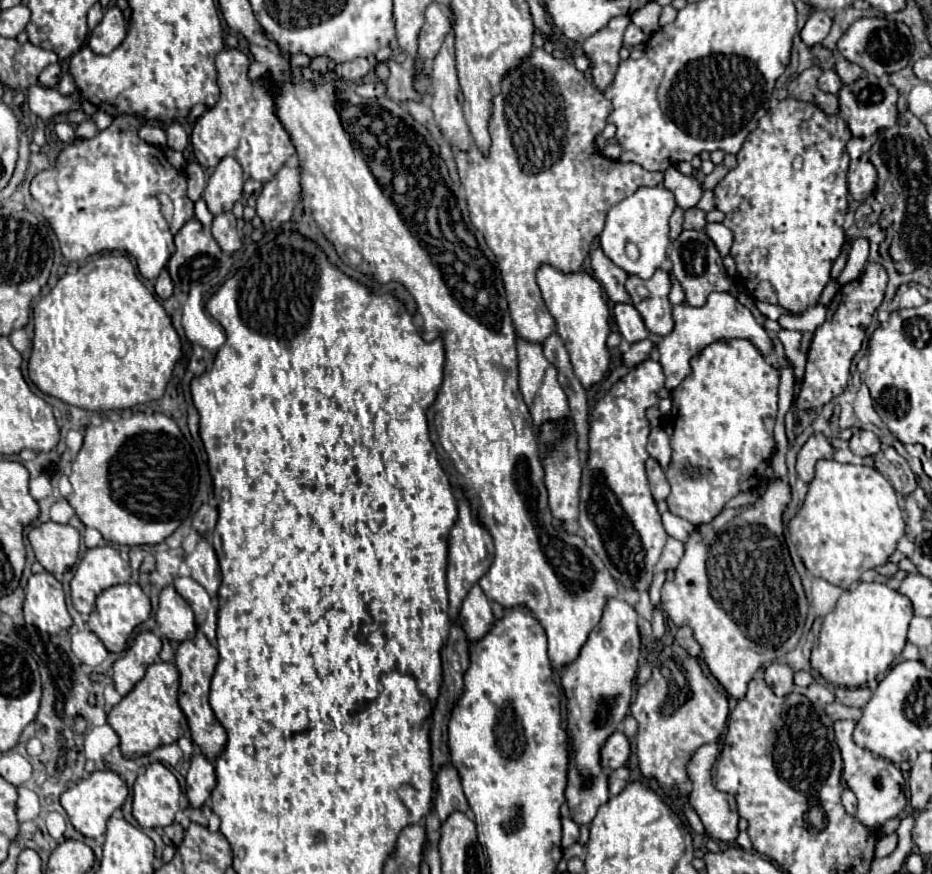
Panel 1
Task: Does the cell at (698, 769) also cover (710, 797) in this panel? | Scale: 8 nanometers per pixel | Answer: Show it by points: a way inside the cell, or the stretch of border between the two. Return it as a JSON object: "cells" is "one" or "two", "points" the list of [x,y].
{"cells":"one","points":[[705,798]]}

